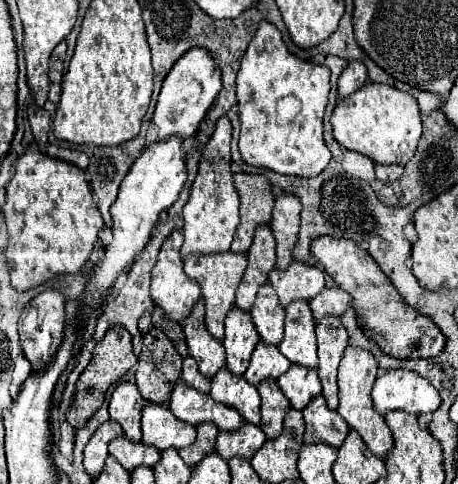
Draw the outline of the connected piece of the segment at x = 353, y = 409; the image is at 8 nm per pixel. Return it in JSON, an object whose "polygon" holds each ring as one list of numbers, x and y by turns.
{"polygon":[[348,345,344,351,344,357,340,361,340,367,338,367,338,399,340,399,340,405,336,411,342,415,342,419,348,421,348,425,352,429,356,429,360,433,366,447,374,455,384,457,392,449,392,433,390,433,388,425,384,423,384,417,374,409,372,399,370,399,370,391,372,391,376,375,378,375,376,357,366,349,354,349,352,345]]}

